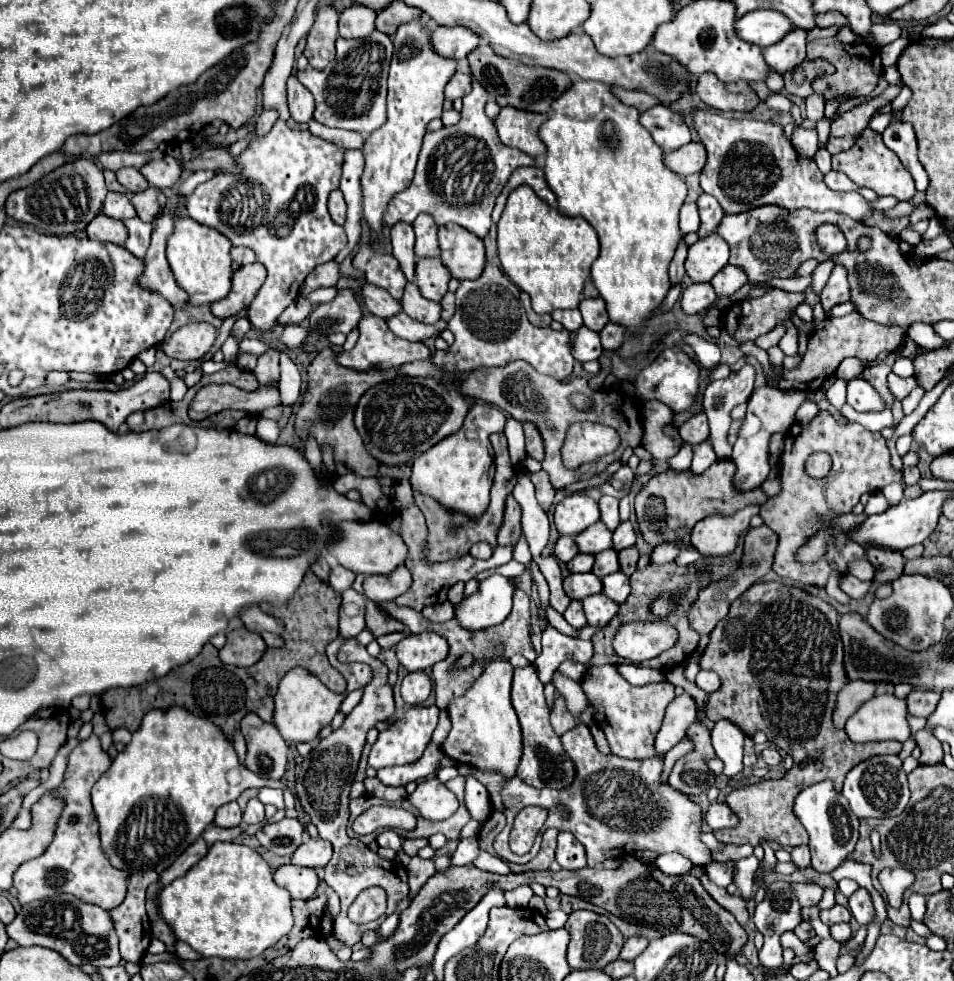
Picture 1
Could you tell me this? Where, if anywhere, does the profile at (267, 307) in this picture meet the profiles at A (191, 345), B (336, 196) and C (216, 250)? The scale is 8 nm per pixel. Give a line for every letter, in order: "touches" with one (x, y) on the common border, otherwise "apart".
A: apart
B: touches (328, 208)
C: touches (211, 228)

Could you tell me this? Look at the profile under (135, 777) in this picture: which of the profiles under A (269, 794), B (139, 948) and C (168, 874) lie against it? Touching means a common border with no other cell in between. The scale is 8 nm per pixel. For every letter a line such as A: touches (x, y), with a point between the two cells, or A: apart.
A: touches (271, 788)
B: touches (145, 870)
C: touches (178, 856)

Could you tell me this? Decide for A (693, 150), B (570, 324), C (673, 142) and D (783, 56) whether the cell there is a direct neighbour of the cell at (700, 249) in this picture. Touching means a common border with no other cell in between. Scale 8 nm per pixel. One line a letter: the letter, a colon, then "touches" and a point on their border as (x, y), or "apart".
A: apart
B: apart
C: apart
D: apart

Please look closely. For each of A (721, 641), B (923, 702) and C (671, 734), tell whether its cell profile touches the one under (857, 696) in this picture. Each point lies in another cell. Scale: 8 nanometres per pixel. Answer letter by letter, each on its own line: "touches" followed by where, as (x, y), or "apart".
A: touches (834, 708)
B: apart
C: apart

